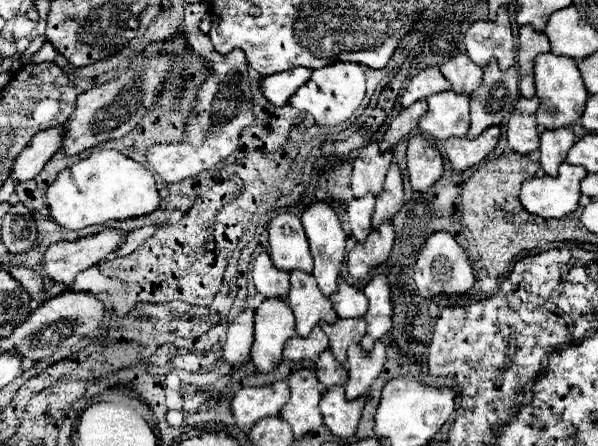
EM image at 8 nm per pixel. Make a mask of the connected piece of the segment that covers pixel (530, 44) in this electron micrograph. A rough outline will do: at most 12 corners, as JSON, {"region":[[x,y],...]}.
{"region":[[531,26],[519,28],[519,90],[535,96],[533,60],[549,52],[549,38]]}

